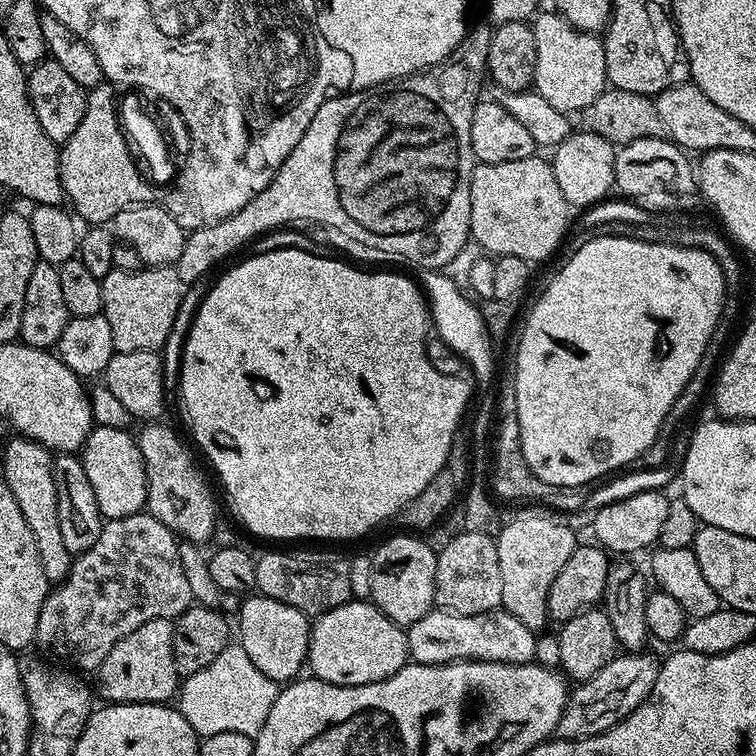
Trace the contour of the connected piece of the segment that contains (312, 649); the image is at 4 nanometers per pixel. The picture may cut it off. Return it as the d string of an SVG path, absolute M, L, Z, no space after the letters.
M358 599L315 617L308 634L307 667L322 682L338 686L362 686L382 682L409 663L408 633L395 624L375 604Z

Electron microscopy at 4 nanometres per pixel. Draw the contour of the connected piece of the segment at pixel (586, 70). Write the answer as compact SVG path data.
M555 10L541 11L539 15L531 21L532 29L534 30L534 50L538 50L538 58L534 62L534 78L532 79L534 90L538 94L542 94L542 98L546 98L546 102L550 102L550 106L554 106L554 110L565 114L583 113L586 106L590 106L590 102L594 102L594 98L598 98L598 94L602 94L608 84L608 75L606 74L606 50L604 49L603 39L599 35L590 32L580 32L575 25L571 24L568 20L565 20L559 12Z

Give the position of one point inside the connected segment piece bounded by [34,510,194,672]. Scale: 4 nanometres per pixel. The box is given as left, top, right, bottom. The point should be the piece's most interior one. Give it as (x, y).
(133, 574)

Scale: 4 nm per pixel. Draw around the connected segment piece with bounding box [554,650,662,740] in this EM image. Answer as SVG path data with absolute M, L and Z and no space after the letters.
M648 650L616 655L594 678L577 683L569 691L568 705L557 720L555 735L562 740L585 740L622 722L654 690L661 663L661 657L651 656Z

